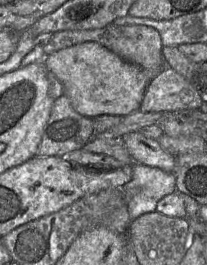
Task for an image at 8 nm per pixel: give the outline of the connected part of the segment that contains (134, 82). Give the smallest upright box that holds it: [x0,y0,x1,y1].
[46,42,161,118]

